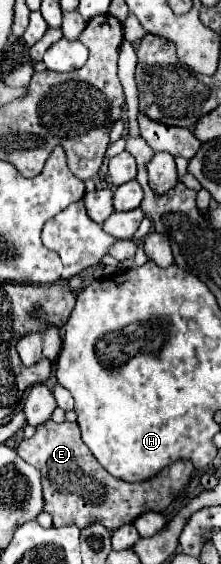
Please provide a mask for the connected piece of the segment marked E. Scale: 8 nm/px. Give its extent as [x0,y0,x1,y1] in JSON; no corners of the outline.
[17,421,193,531]

